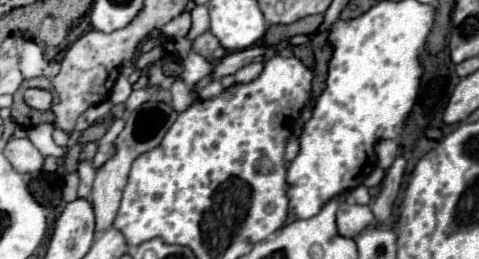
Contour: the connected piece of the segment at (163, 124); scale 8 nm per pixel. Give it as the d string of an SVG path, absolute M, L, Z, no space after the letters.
M155 99L145 101L139 109L135 109L133 113L127 115L125 119L125 127L119 133L119 137L115 139L115 153L103 163L103 167L97 169L95 175L95 183L93 183L93 193L91 193L91 201L93 201L93 209L95 209L95 219L97 219L97 231L103 231L107 227L111 227L117 211L119 211L119 203L121 203L121 193L123 187L127 183L127 175L131 169L131 163L145 151L157 147L161 143L161 139L165 137L165 133L169 131L169 127L175 123L177 119L177 111L169 105L169 103L161 103Z

